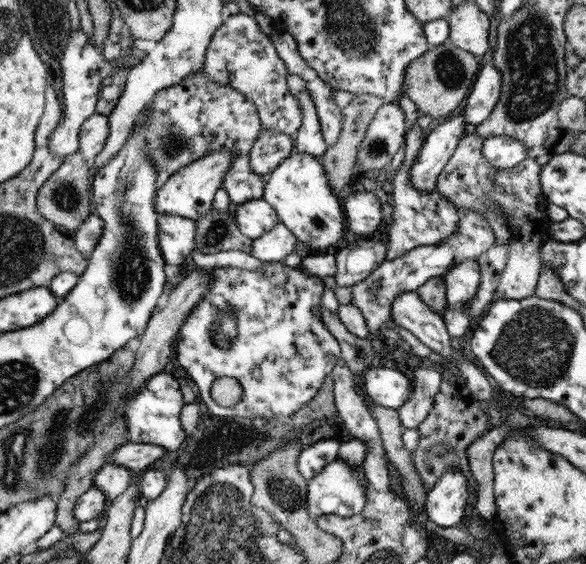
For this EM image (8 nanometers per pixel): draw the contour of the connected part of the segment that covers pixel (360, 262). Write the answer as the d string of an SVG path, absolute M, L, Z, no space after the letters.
M360 237L359 241L351 243L347 247L341 249L335 256L337 271L334 275L335 282L339 287L351 287L366 277L369 277L383 261L386 260L388 243L380 240L379 237Z

